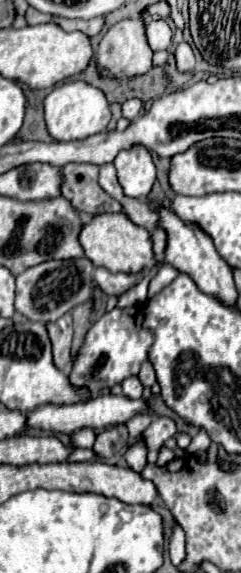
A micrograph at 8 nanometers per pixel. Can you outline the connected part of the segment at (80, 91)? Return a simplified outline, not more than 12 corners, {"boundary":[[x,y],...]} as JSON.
{"boundary":[[57,84],[43,100],[57,142],[99,134],[111,120],[105,94]]}

